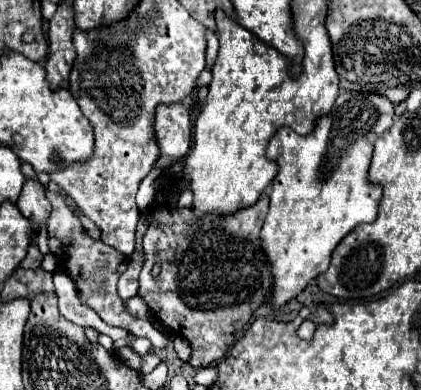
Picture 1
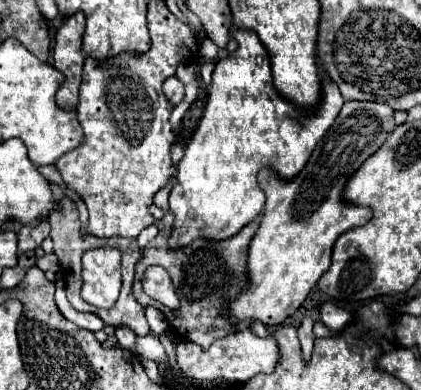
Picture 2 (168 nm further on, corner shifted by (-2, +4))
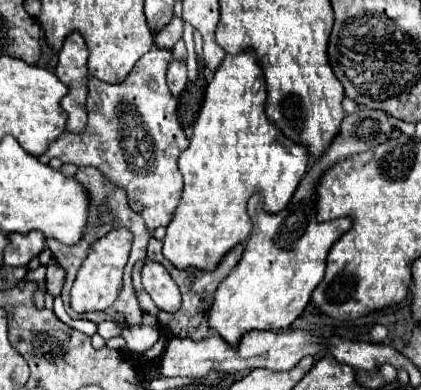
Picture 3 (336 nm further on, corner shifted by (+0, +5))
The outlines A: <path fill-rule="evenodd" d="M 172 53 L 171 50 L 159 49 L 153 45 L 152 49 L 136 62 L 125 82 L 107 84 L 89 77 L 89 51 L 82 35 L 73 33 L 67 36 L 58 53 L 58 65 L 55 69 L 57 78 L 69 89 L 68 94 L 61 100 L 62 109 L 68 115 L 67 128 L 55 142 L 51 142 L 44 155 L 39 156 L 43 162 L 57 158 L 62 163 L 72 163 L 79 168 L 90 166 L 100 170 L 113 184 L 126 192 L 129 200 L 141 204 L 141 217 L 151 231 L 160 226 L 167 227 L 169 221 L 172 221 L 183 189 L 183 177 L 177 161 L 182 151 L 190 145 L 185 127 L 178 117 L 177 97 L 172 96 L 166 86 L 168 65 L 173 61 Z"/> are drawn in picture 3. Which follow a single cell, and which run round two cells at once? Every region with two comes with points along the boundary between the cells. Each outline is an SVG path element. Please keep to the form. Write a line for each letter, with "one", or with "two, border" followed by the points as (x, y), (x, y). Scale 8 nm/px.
A: two, border (89, 77), (85, 102), (86, 125), (79, 133), (65, 131)

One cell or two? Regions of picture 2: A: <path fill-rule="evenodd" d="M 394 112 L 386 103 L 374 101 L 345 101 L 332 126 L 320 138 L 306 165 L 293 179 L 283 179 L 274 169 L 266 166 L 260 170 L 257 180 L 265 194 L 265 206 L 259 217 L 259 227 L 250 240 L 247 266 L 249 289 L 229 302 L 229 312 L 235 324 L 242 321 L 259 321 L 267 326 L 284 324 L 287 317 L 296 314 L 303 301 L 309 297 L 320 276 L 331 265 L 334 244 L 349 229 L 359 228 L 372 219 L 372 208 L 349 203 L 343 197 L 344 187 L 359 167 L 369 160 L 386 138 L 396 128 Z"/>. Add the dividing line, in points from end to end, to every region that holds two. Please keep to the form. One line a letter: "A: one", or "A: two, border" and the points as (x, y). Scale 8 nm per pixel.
A: one

